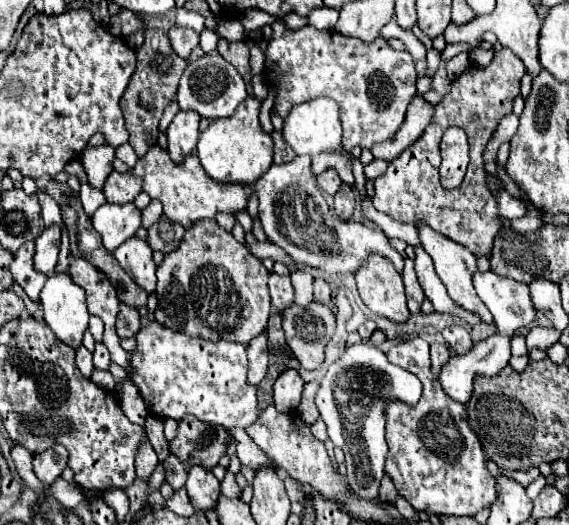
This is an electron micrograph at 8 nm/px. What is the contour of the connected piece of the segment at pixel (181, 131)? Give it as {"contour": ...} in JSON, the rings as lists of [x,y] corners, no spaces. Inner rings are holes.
{"contour":[[[180,110],[172,124],[168,126],[168,152],[170,158],[176,164],[184,162],[184,156],[192,154],[196,150],[196,142],[198,142],[198,124],[200,124],[200,116],[196,116],[196,112],[192,110]]]}

